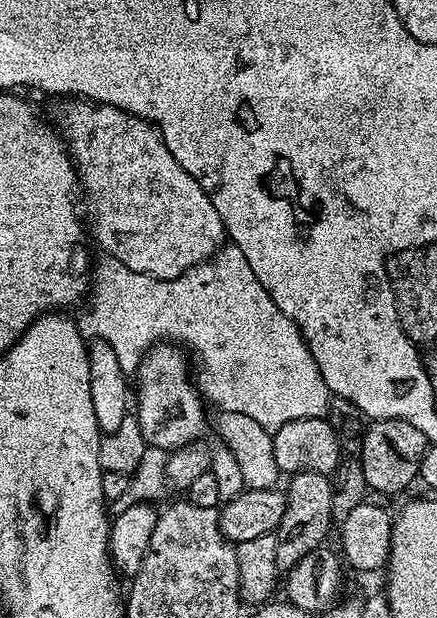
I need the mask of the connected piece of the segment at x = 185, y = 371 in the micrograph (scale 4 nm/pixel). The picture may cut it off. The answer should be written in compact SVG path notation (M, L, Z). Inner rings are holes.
M180 345L152 346L142 358L141 365L137 367L135 381L137 381L135 420L148 445L172 452L202 437L201 433L207 430L207 414L205 418L207 406L196 385L191 381L191 362Z

